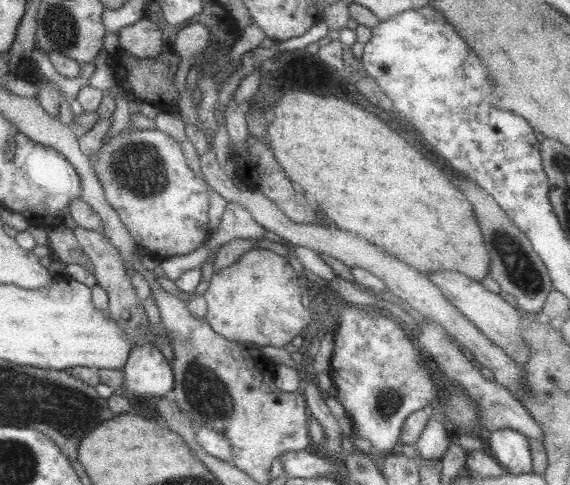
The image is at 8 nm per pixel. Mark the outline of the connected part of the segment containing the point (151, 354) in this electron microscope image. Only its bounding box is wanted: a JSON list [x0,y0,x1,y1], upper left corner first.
[121,343,173,397]

